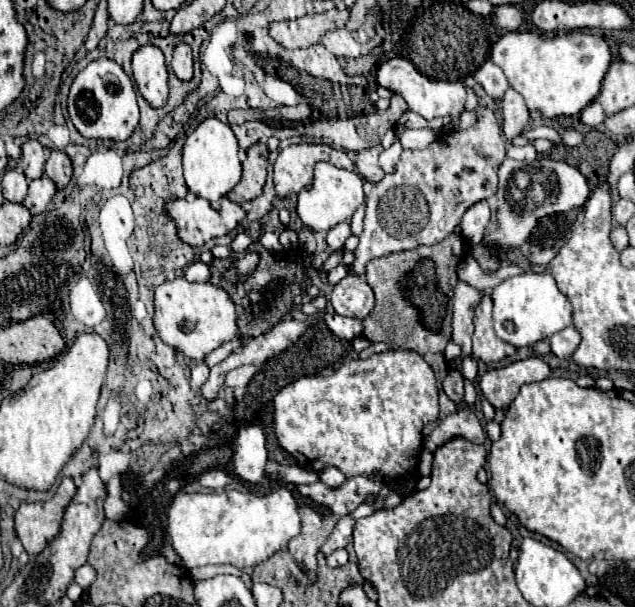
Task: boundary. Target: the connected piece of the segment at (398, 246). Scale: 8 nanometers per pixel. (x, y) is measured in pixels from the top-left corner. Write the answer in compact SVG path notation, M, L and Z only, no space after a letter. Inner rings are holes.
M477 106L477 120L473 126L465 130L445 130L435 138L435 142L431 142L423 150L403 150L397 172L387 174L381 182L373 184L371 192L367 194L365 226L363 234L359 236L359 246L355 250L355 262L351 268L355 268L359 276L363 276L367 262L373 258L413 250L423 244L437 244L443 238L447 238L461 222L461 216L467 212L467 208L495 194L497 170L503 158L505 158L505 138L501 126L495 118L495 112L485 106Z

